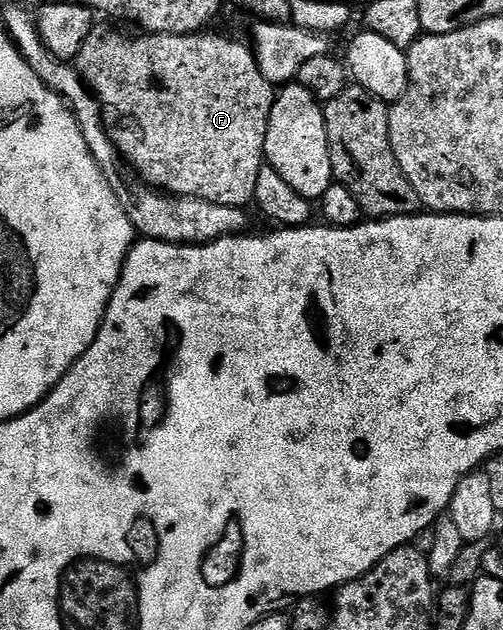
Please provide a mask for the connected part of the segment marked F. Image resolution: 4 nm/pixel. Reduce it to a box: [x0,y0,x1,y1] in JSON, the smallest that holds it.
[76,26,276,206]

